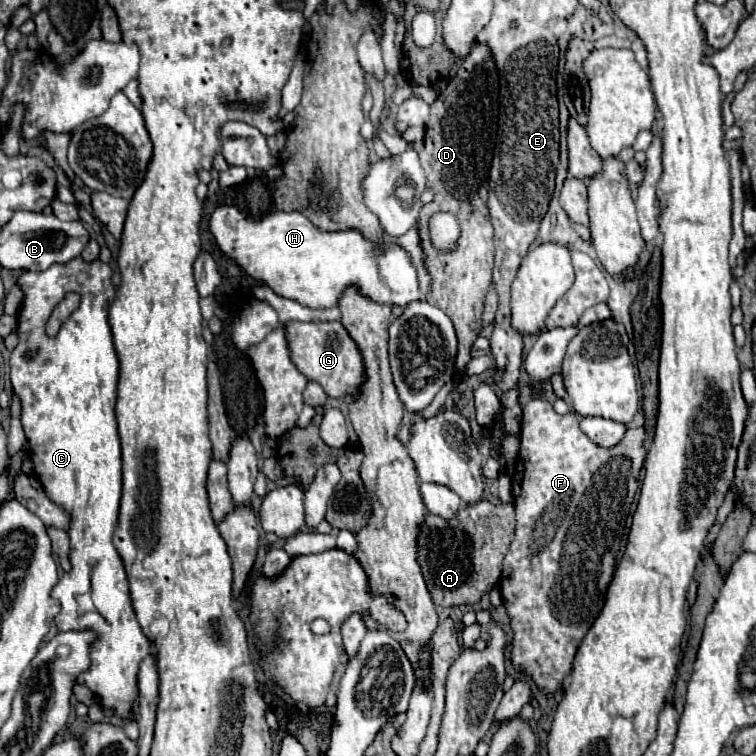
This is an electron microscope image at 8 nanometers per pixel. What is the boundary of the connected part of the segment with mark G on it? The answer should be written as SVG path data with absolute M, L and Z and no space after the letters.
M286 322L284 324L290 358L294 366L308 378L322 382L322 388L328 396L340 398L342 394L358 394L360 384L364 382L364 366L354 340L346 334L340 322Z

